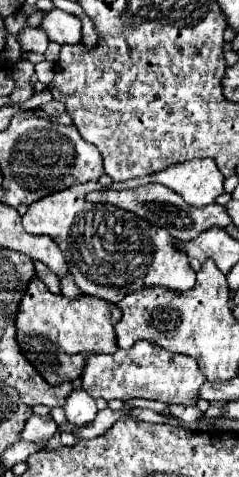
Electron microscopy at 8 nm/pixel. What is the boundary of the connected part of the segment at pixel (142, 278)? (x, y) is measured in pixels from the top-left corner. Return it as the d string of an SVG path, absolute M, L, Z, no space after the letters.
M81 183L59 193L51 193L29 205L23 215L23 227L31 235L49 235L69 265L75 285L85 293L109 303L121 301L127 293L145 287L163 287L171 291L191 289L195 271L189 267L183 251L175 249L166 229L155 229L135 215L97 217L93 205L85 201L89 191L101 189L97 183Z

